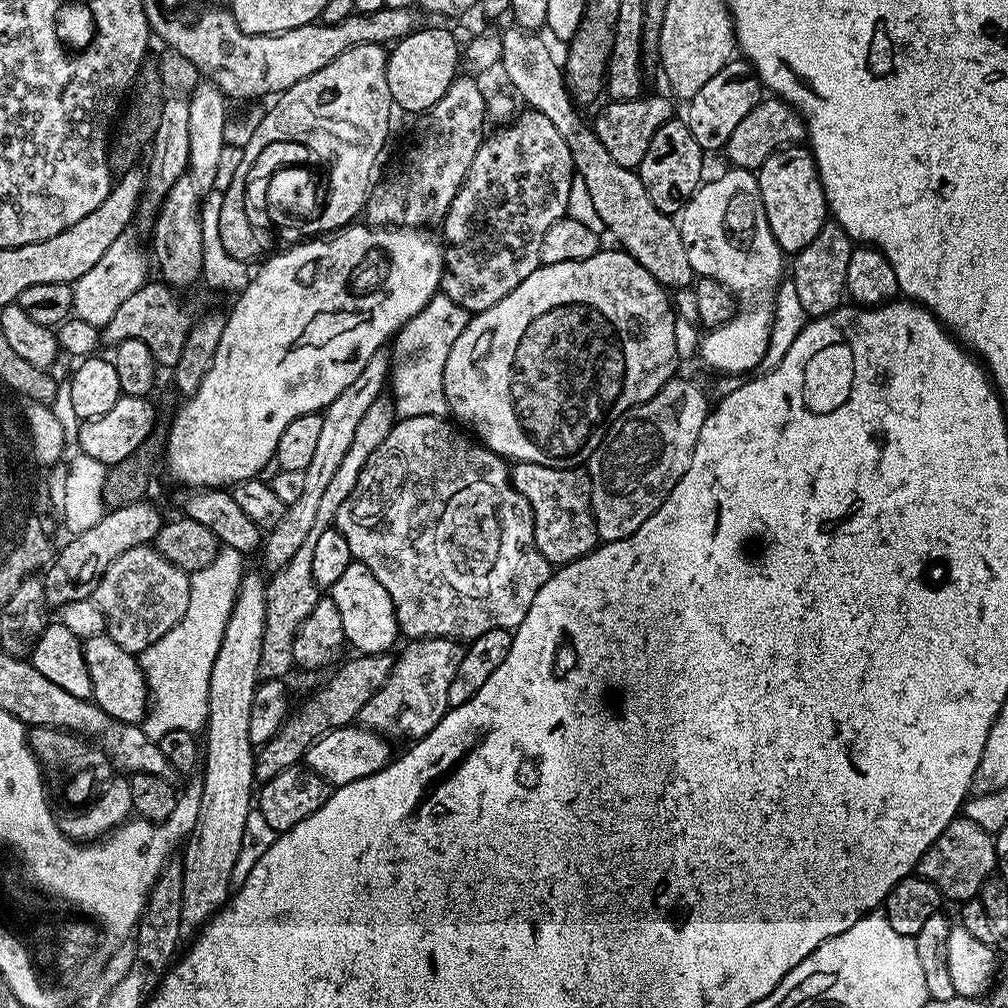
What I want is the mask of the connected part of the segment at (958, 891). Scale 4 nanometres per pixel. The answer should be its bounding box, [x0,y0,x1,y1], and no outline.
[918,815,997,901]

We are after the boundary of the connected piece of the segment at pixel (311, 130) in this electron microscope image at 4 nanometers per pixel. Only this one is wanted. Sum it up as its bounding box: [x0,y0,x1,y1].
[215,45,394,253]

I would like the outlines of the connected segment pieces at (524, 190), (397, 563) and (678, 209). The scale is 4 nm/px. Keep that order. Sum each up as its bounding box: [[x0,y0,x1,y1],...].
[[440,110,574,314],[334,416,554,642],[638,118,706,217]]

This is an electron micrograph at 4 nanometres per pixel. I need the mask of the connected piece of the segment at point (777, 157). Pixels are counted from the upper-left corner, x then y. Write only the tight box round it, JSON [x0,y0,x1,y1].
[756,147,830,254]

